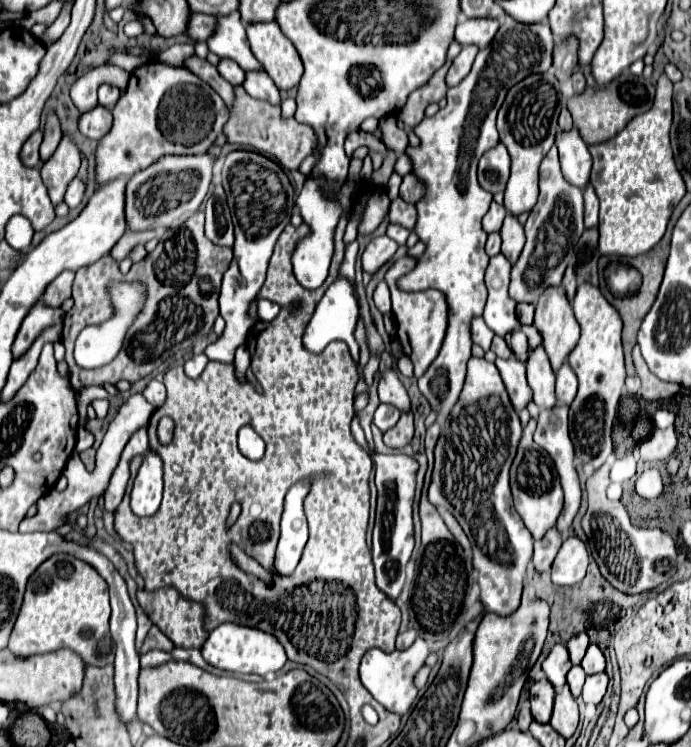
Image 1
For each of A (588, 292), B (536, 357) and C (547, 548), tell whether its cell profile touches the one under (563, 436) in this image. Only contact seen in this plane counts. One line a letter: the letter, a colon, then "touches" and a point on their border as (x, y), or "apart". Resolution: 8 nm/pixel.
A: touches (569, 435)
B: touches (548, 410)
C: touches (560, 530)

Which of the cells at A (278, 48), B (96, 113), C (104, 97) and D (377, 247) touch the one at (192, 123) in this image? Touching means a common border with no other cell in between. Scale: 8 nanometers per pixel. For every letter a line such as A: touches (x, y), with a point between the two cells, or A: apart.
A: apart
B: touches (111, 124)
C: touches (116, 103)
D: apart

